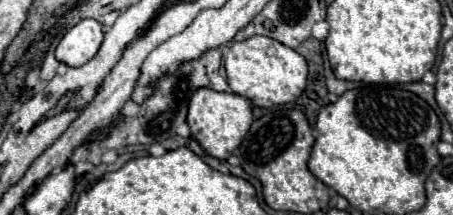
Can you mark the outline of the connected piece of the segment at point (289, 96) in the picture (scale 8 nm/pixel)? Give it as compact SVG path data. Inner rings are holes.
M252 36L244 42L234 42L224 56L224 66L228 72L228 84L232 92L250 98L254 106L260 108L294 102L306 88L308 78L306 58L268 36Z

